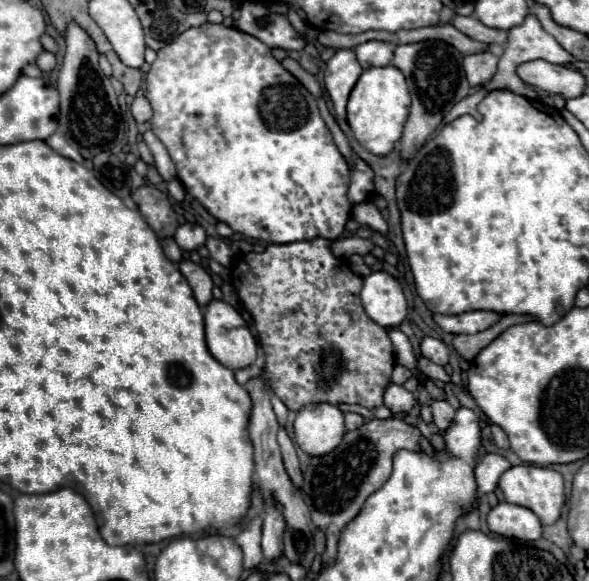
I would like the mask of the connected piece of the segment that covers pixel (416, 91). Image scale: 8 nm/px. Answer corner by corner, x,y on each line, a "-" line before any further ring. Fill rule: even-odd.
422,41
422,43
398,45
394,51
392,65
406,75
408,91
412,91
410,93
412,107
410,107
408,121
404,125
404,135
400,139
400,145
402,145
400,157
404,161
410,161
416,155
416,151
426,143
426,139
436,131
436,127
442,123
452,103
458,103
464,97
468,97
472,87
468,85
468,79
462,69
462,55
452,45
446,45
444,41

